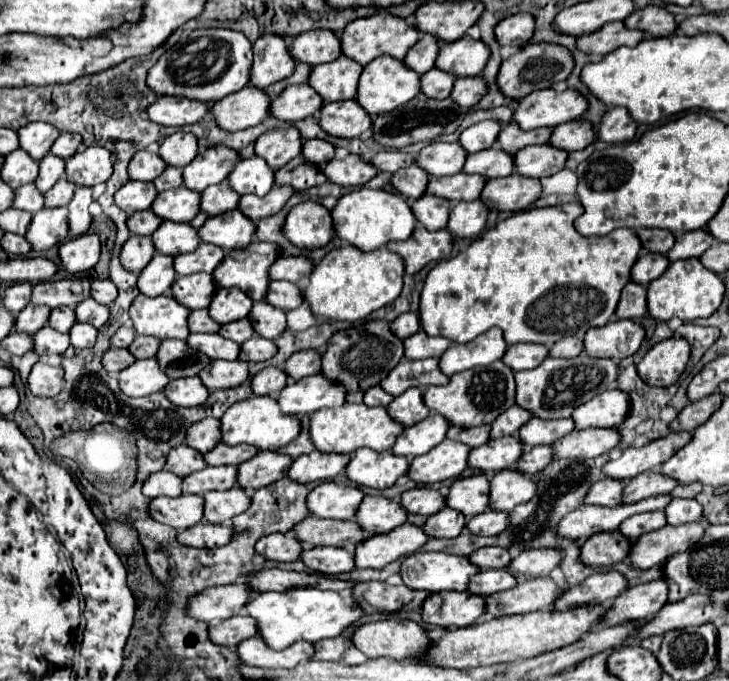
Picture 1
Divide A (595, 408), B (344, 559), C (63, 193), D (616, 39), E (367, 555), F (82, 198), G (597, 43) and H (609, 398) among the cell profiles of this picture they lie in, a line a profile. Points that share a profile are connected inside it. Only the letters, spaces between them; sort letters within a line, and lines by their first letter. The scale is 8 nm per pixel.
A H
B
C
D G
E
F

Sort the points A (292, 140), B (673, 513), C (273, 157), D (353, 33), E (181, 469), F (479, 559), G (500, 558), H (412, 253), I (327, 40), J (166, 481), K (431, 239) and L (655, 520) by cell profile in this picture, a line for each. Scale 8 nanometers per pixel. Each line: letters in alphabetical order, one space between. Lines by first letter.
A C
B
D
E
F G
H K
I
J
L

